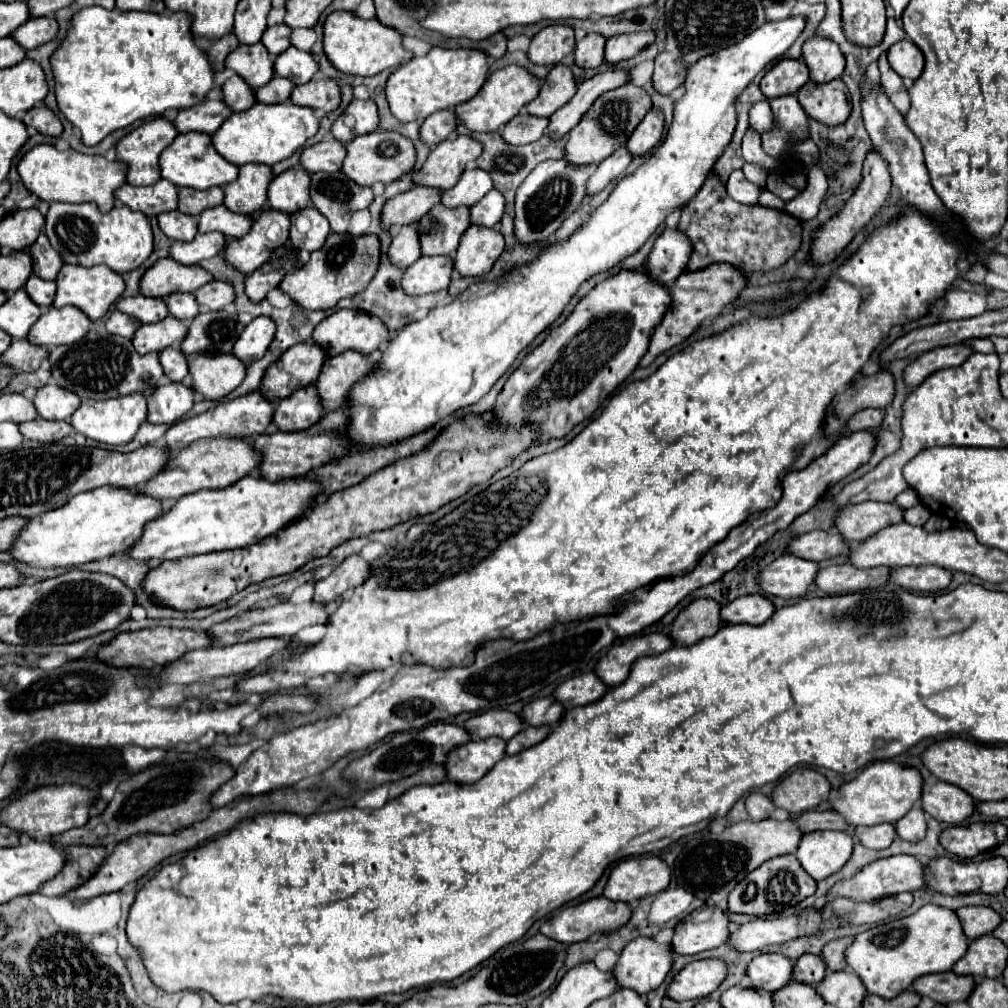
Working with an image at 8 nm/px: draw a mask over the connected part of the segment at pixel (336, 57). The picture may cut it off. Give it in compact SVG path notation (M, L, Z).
M332 12L324 22L324 54L330 64L352 76L374 76L386 68L396 68L412 58L412 52L402 48L402 36L384 24L374 20L362 20L352 12Z

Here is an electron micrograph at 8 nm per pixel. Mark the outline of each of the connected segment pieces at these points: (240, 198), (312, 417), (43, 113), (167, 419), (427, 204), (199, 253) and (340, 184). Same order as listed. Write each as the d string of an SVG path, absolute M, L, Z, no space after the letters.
M264 164L240 166L238 178L224 186L224 206L236 214L252 214L266 204L268 184L274 174Z
M310 384L306 388L296 390L288 398L280 400L274 410L272 422L282 432L300 432L314 426L320 420L320 414L322 404L314 384Z
M38 104L34 108L30 108L24 116L22 116L22 122L26 126L32 126L36 128L36 132L40 134L46 134L46 136L60 136L62 134L62 122L58 120L58 116L46 108L44 104Z
M168 382L158 386L148 396L148 416L146 420L152 424L174 424L178 422L194 404L194 390L180 384Z
M412 186L408 192L402 192L386 200L380 214L380 226L382 230L390 230L394 224L404 226L418 222L438 202L440 202L440 192L436 192L434 188Z
M208 232L198 234L190 242L172 242L170 246L170 258L184 266L194 266L200 260L212 258L224 250L226 238L220 232Z
M344 172L310 174L310 198L322 216L328 218L332 232L346 232L352 212L368 208L374 200L370 188L358 186Z

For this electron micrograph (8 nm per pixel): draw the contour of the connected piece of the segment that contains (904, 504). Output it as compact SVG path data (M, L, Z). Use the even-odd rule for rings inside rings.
M910 488L899 494L894 502L901 508L908 509L916 506L920 502L920 499L916 491Z

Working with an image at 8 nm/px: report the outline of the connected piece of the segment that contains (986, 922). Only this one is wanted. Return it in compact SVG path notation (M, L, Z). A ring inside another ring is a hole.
M988 906L958 908L956 916L960 918L962 930L964 930L968 940L974 940L978 936L990 934L1002 922L1002 918L992 908L988 908Z

